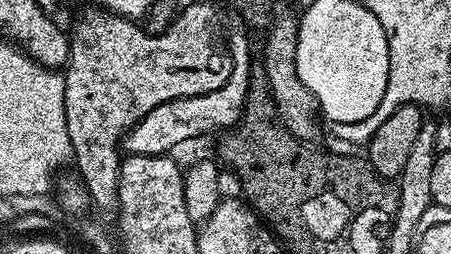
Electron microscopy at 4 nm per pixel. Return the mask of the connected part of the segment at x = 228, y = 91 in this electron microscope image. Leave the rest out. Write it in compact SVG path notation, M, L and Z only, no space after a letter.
M237 25L233 28L228 42L226 41L226 49L232 56L232 71L226 84L222 84L222 88L211 90L205 94L163 102L158 104L158 108L146 112L146 116L124 135L122 146L128 154L172 152L175 146L180 146L183 142L190 141L191 138L200 138L203 134L210 133L211 130L227 132L235 126L236 121L240 119L240 114L244 111L250 71L254 66L252 50L248 47L247 36L244 35L244 32L246 33L245 27Z

